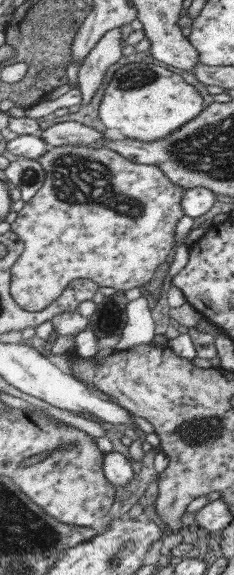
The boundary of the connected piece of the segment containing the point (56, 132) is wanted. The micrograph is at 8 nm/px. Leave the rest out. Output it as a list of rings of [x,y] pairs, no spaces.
[[[76,121],[59,122],[36,134],[49,148],[67,145],[87,146],[105,138],[103,132]]]

